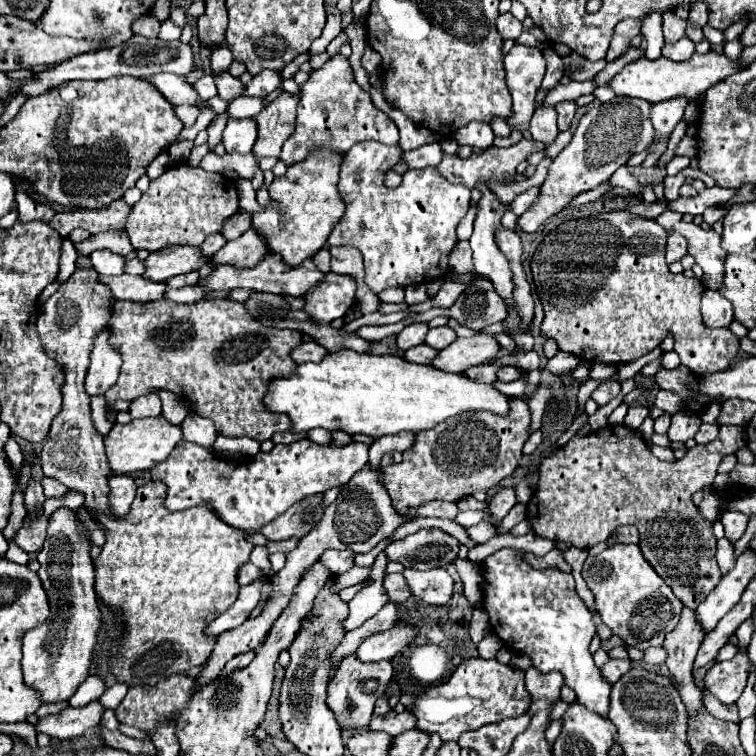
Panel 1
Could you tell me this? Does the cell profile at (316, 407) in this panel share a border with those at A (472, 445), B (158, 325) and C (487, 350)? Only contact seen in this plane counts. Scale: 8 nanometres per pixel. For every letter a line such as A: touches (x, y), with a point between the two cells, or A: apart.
A: touches (470, 411)
B: touches (266, 392)
C: touches (445, 370)

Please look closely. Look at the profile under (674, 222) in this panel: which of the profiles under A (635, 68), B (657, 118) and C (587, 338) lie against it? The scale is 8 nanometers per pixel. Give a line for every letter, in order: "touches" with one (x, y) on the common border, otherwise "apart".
A: apart
B: apart
C: touches (660, 224)

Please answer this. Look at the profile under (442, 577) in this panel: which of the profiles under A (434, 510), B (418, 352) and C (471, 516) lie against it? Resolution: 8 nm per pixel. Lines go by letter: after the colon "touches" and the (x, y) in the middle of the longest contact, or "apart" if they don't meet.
A: apart
B: apart
C: apart

